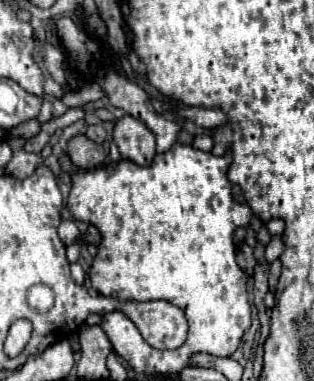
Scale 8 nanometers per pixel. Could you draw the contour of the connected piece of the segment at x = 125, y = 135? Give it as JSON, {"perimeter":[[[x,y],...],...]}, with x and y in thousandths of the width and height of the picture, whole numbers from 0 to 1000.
{"perimeter":[[[417,302],[373,312],[360,365],[385,396],[385,412],[417,417],[436,433],[475,433],[500,402],[487,349]]]}

